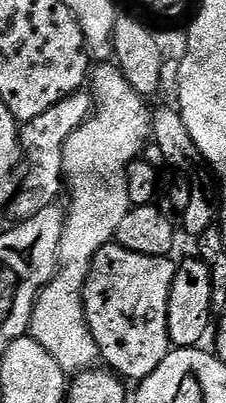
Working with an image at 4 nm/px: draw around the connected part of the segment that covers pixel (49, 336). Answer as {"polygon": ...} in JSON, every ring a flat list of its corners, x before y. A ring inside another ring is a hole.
{"polygon":[[101,62,92,69,91,92,95,97,93,115,65,143,67,196,71,198,71,206,67,208,67,227,61,237,59,272,77,285,73,296,38,296,29,323,33,339,59,362,66,374,84,372,98,363,97,343,85,317,85,284,95,254,99,254,101,245,114,241,123,219,133,209,126,170,151,140,150,105,145,105,146,97,133,89,133,83,116,63]]}

